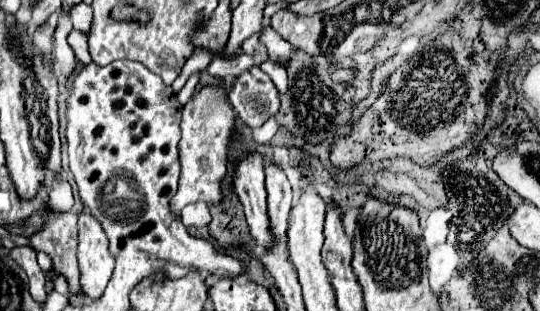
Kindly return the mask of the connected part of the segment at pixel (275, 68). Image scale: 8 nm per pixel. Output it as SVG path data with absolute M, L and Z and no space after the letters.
M267 60L267 62L263 62L259 68L273 80L275 88L277 88L281 94L287 92L287 88L289 88L289 86L287 86L287 70L285 70L283 66L275 64L273 60Z

